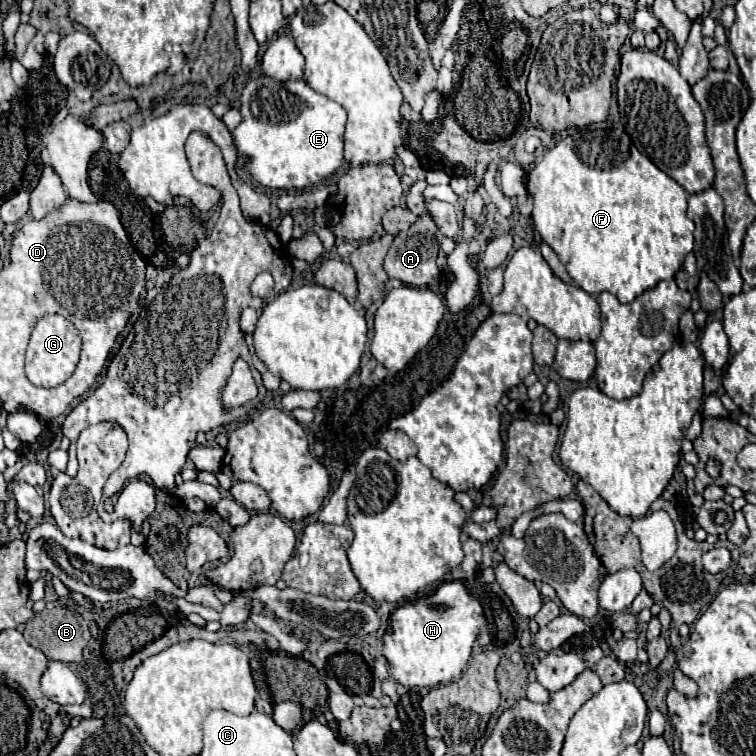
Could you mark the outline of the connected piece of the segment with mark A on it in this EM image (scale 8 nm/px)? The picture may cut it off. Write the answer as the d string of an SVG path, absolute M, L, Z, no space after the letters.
M425 213L423 217L419 217L419 221L409 227L409 231L405 233L407 239L395 239L387 257L385 257L385 271L391 279L399 279L405 285L417 285L417 287L425 287L425 285L433 285L439 281L439 269L435 265L437 259L437 251L439 251L439 241L437 241L437 227L433 223L433 219Z

